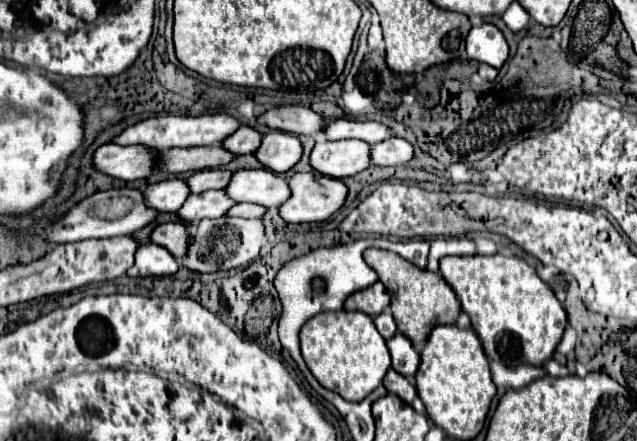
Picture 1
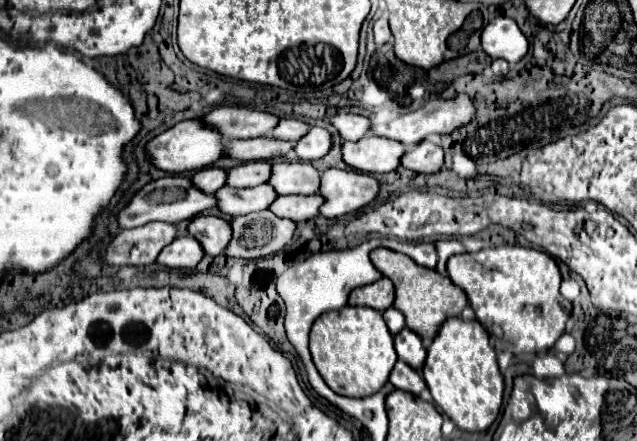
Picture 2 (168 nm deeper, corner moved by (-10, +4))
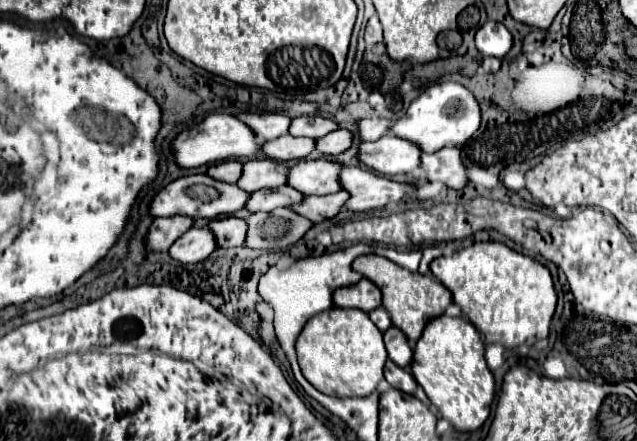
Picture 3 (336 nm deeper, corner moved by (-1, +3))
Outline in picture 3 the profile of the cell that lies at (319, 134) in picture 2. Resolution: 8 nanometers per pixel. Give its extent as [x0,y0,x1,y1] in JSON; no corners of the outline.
[315,130,353,154]

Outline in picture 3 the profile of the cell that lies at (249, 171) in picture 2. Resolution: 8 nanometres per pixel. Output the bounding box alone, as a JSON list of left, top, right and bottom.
[237,160,287,192]

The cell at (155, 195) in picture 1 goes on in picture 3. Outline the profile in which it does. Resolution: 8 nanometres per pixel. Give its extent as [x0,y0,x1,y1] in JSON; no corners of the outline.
[207,160,241,184]

